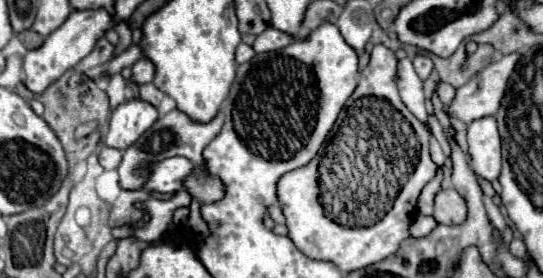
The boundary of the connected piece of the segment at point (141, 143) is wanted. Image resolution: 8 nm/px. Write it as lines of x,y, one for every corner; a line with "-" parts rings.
173,110
165,116
161,116
133,146
129,146
123,152
123,160
117,168
121,188
123,190
143,190
149,180
149,174
151,174
151,164
171,158
171,156
185,156
193,164
199,164
203,148
217,136
219,130
221,130
221,114
217,114
217,118
213,118
209,124
191,122
191,118
179,110

